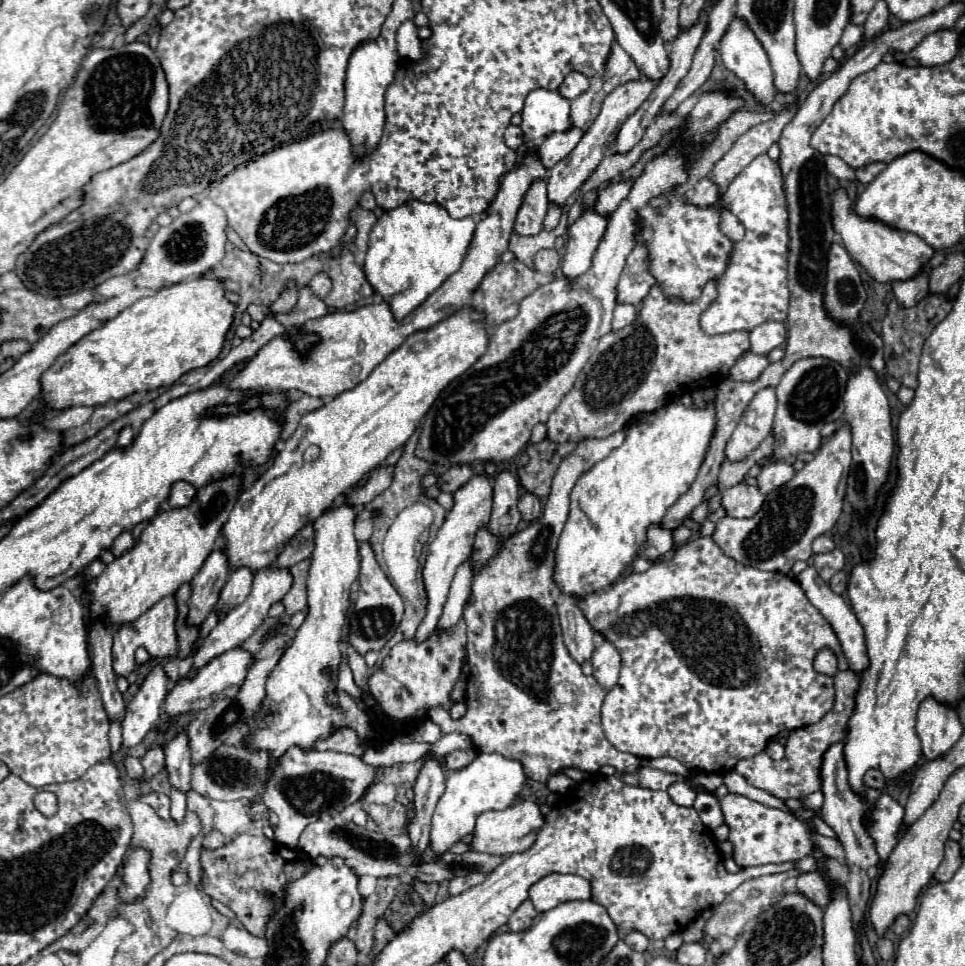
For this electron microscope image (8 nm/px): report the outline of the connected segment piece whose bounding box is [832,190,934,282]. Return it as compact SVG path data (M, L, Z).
M838 190L832 198L832 214L834 214L834 230L842 236L846 250L854 260L858 260L866 272L878 282L896 282L910 280L922 272L922 266L934 256L934 248L930 248L916 234L900 232L884 226L876 220L864 220L852 212L852 202L844 190Z

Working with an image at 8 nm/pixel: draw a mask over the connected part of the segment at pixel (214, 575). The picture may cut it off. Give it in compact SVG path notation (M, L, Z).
M216 548L210 552L210 556L204 560L200 572L192 578L192 596L190 596L190 614L188 622L200 626L210 610L218 602L218 594L222 586L226 584L230 576L230 564L228 556L222 548Z

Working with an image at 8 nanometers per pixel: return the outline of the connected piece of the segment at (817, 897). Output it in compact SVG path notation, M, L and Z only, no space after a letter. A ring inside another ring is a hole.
M820 872L800 874L796 888L800 894L804 894L808 900L812 900L820 908L824 908L826 902L830 902L830 888L826 886L826 880L820 876Z

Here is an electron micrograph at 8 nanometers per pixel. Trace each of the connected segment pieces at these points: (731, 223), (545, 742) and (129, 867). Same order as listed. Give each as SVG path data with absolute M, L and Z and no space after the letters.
M726 210L726 214L722 214L722 230L726 230L726 234L730 234L730 238L734 238L736 242L742 240L744 226L742 226L742 222L740 222L734 214L730 214L728 210Z
M624 430L612 434L604 440L582 440L572 454L568 454L552 480L552 492L544 506L542 518L534 520L528 528L512 534L504 548L474 576L472 596L464 608L464 620L468 626L468 664L470 676L466 686L466 706L468 712L460 720L452 720L448 710L438 710L432 722L436 722L444 734L464 732L474 740L478 752L500 752L506 758L518 758L524 764L528 778L536 782L546 782L552 774L564 768L580 768L584 772L598 772L604 764L614 766L618 772L636 772L640 758L634 754L624 754L616 750L602 732L600 708L606 690L596 682L594 676L584 676L580 664L570 656L562 640L562 630L558 622L556 602L552 598L554 588L554 564L556 546L562 528L568 518L570 492L582 472L590 470L596 462L606 458L614 448L624 442Z
M132 848L126 856L122 868L122 884L118 888L118 896L122 902L140 902L146 896L146 888L150 884L150 852L146 848Z

